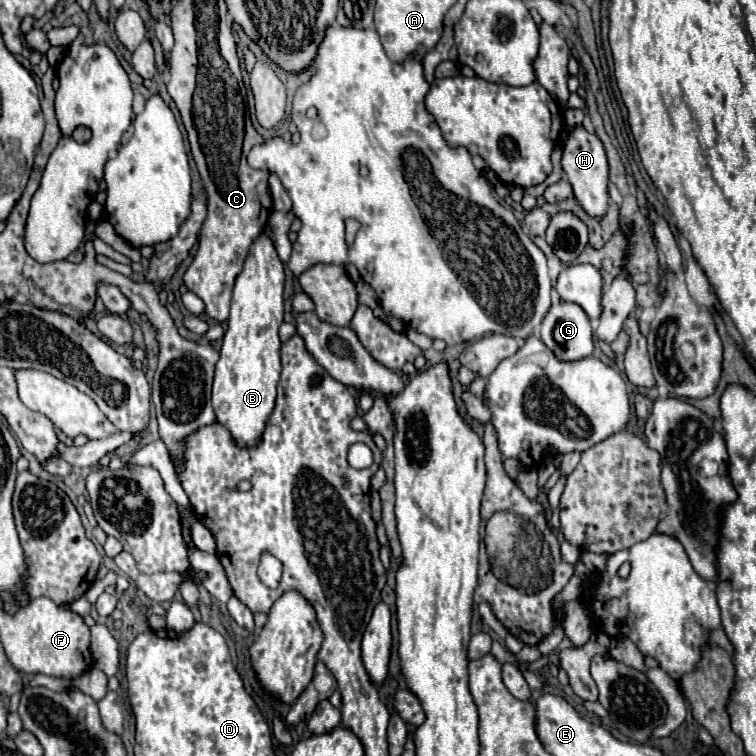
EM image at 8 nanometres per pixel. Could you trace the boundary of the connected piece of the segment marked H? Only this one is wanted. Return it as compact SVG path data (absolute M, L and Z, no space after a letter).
M577 126L571 134L569 140L563 148L563 160L561 160L563 172L569 180L569 184L573 186L573 194L577 198L577 202L583 206L583 210L591 216L591 218L603 218L607 212L607 182L609 182L609 164L607 164L607 156L605 156L605 148L601 144L601 140L595 134L589 134L583 126Z

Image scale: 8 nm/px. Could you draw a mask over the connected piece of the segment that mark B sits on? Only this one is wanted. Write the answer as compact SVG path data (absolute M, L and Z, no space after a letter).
M263 232L253 242L245 266L235 280L229 328L223 336L213 382L213 410L217 422L231 432L239 448L253 448L259 444L275 406L281 374L281 341L277 332L283 324L283 282L283 262L269 236Z

